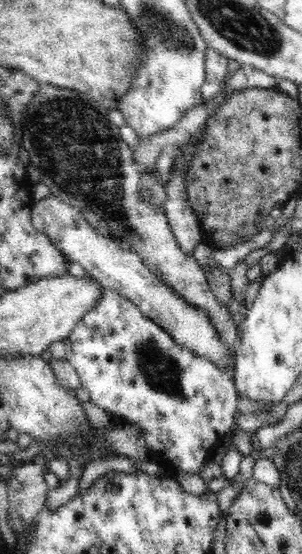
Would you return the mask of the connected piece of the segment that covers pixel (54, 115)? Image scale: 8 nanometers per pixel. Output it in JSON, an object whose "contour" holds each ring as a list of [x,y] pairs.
{"contour":[[[42,84],[21,112],[23,148],[28,151],[31,164],[39,171],[40,181],[48,186],[51,195],[73,204],[74,207],[92,211],[102,219],[101,221],[106,221],[106,225],[110,228],[109,235],[118,238],[122,248],[138,254],[138,257],[142,258],[143,265],[148,267],[164,286],[171,289],[177,297],[182,298],[186,305],[206,313],[211,325],[214,325],[219,341],[225,347],[227,357],[234,359],[239,338],[237,325],[234,324],[236,320],[232,321],[226,304],[222,304],[214,295],[209,287],[206,273],[197,260],[180,247],[164,209],[157,207],[157,204],[149,203],[144,198],[140,188],[141,174],[134,161],[133,151],[126,141],[122,141],[120,129],[110,122],[108,113],[107,108],[94,101],[89,95],[68,88]]]}

